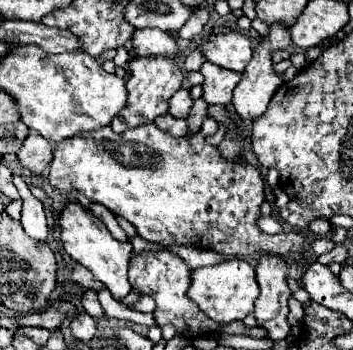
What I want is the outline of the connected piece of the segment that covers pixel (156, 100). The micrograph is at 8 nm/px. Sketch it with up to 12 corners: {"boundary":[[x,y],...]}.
{"boundary":[[135,57],[115,133],[153,123],[183,83],[175,59]]}

